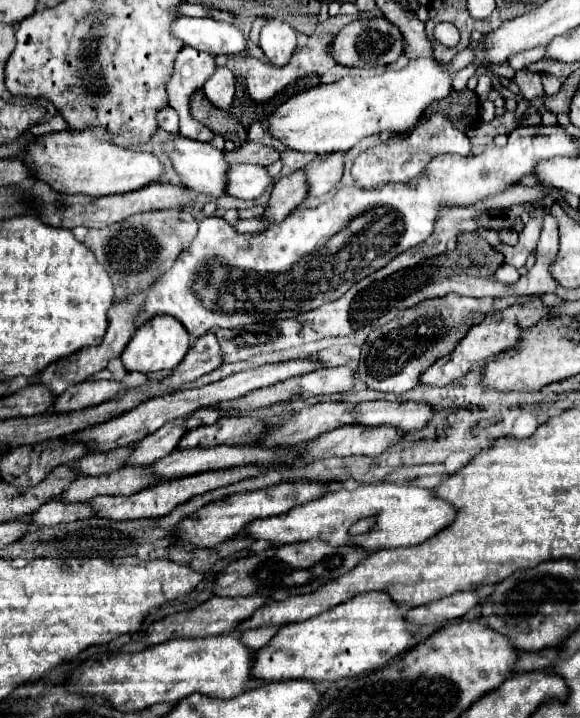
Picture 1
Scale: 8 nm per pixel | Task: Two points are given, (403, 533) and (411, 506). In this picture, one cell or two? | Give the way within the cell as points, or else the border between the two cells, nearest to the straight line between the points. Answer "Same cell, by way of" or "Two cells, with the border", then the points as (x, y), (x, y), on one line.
Same cell, by way of (402, 519)

